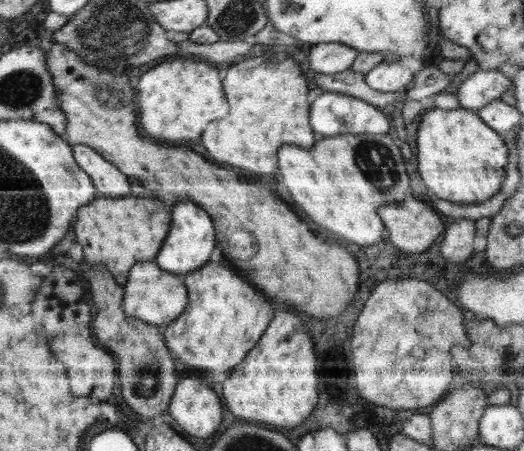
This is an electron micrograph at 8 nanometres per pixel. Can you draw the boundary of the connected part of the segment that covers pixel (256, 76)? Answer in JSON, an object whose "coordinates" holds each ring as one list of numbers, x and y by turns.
{"coordinates":[[254,57,230,67,226,73,228,75,222,85,230,103,230,113,226,119,210,123,200,137,200,143,220,163,260,173,264,187,276,184,277,179,273,175,278,166,276,151,290,143,306,149,316,143,314,131,308,123,308,81,302,77,298,65,292,59,274,61]]}

